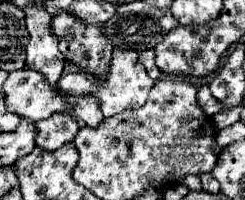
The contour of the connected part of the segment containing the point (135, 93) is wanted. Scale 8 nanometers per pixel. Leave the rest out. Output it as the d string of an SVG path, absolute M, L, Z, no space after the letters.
M114 49L108 75L104 75L104 77L96 77L96 75L88 75L88 73L68 73L58 81L58 87L60 87L60 91L64 91L68 103L74 105L82 97L92 95L100 103L104 117L118 115L126 109L142 107L148 99L152 85L154 85L154 81L148 77L148 73L144 71L144 65L138 61L138 53L132 49Z

